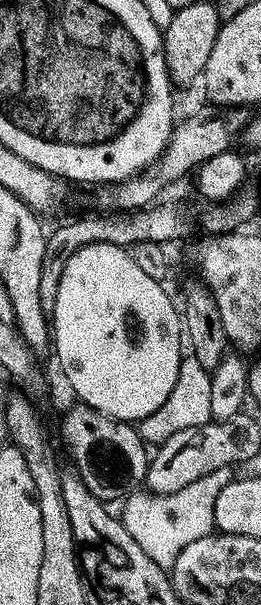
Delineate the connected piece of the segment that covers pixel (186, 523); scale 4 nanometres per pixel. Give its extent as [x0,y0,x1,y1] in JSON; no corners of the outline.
[122,466,233,568]

